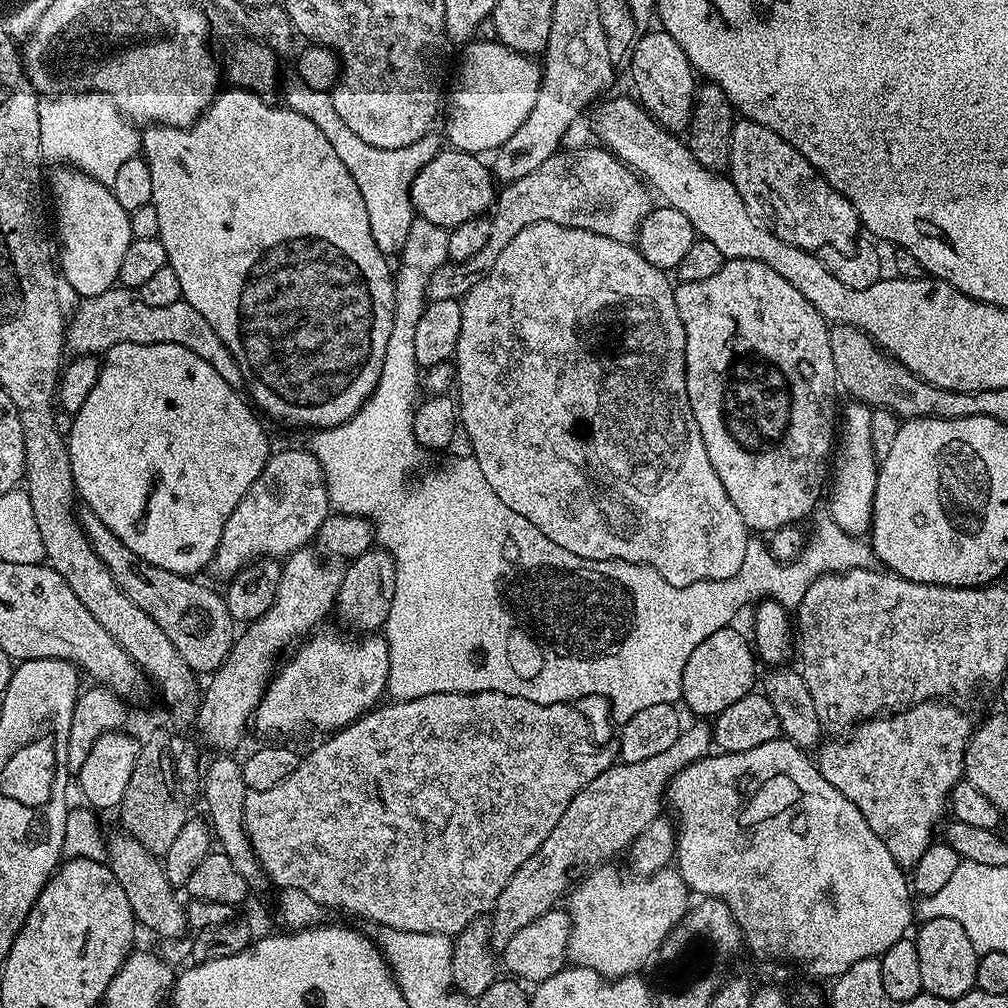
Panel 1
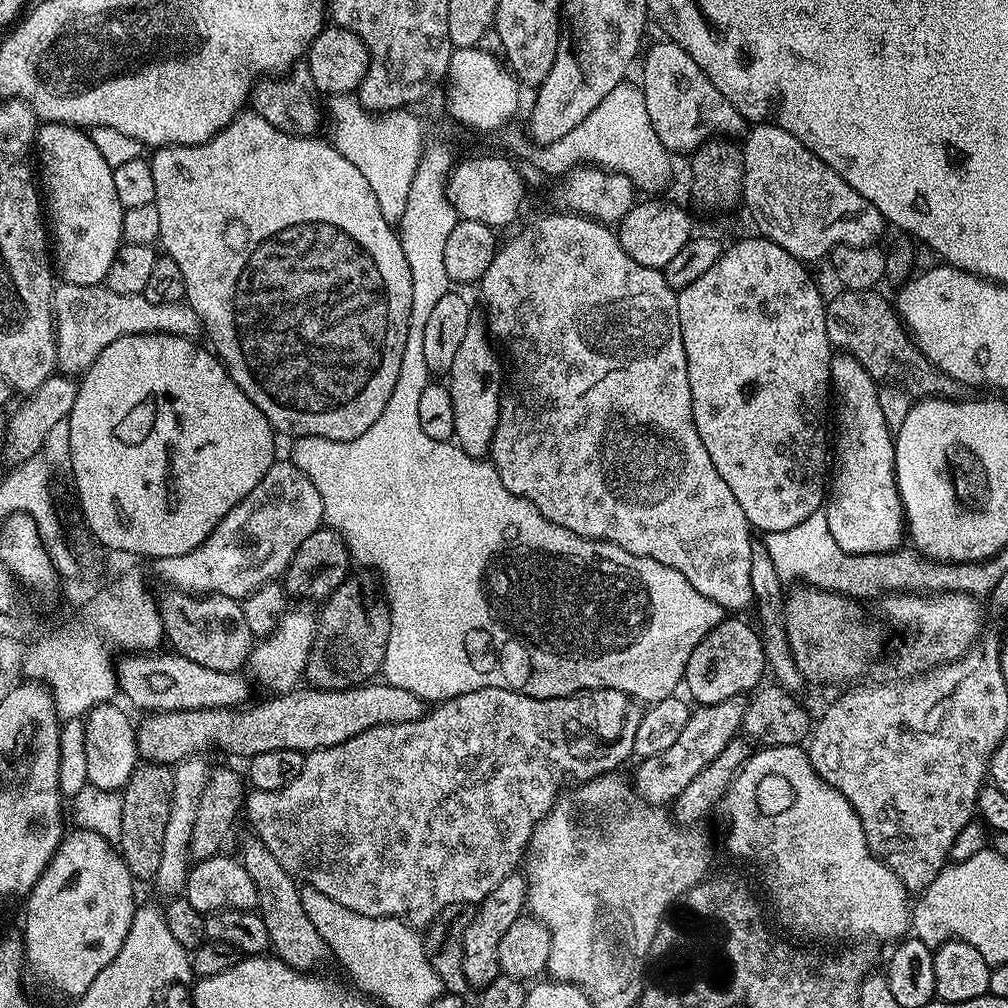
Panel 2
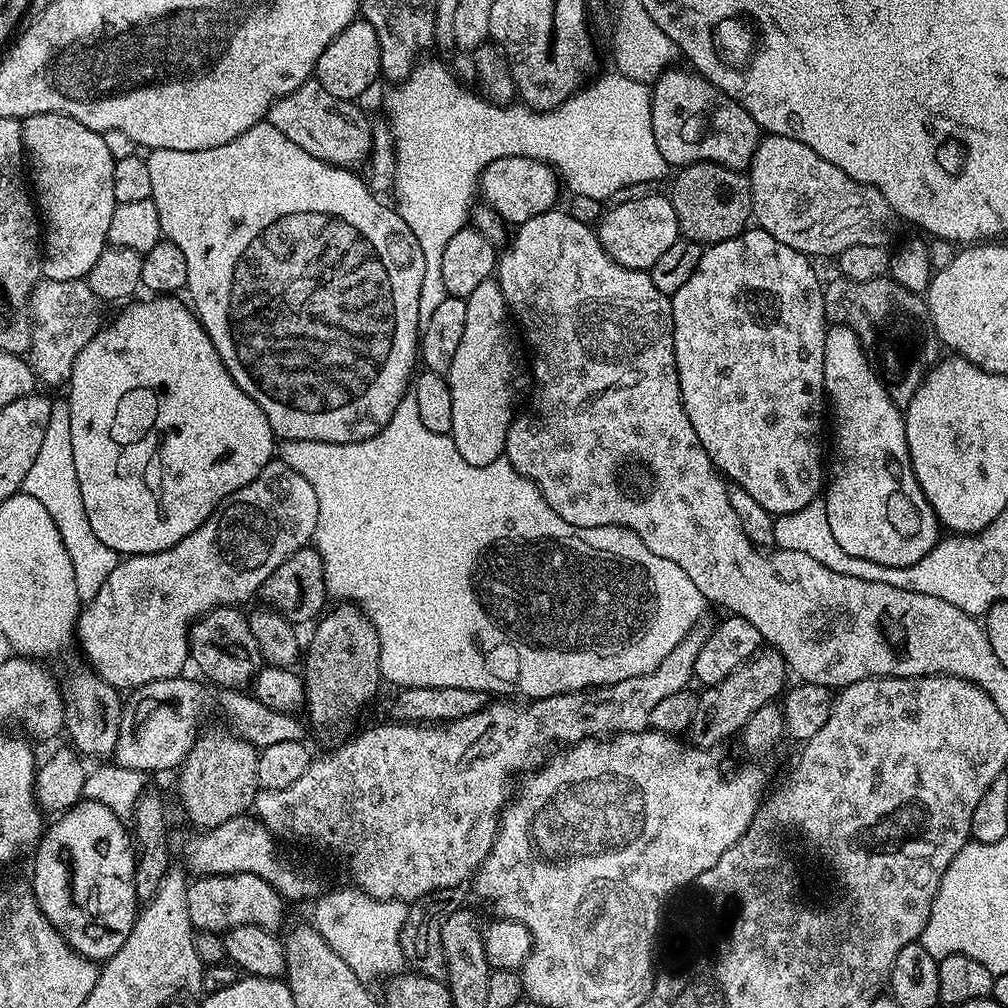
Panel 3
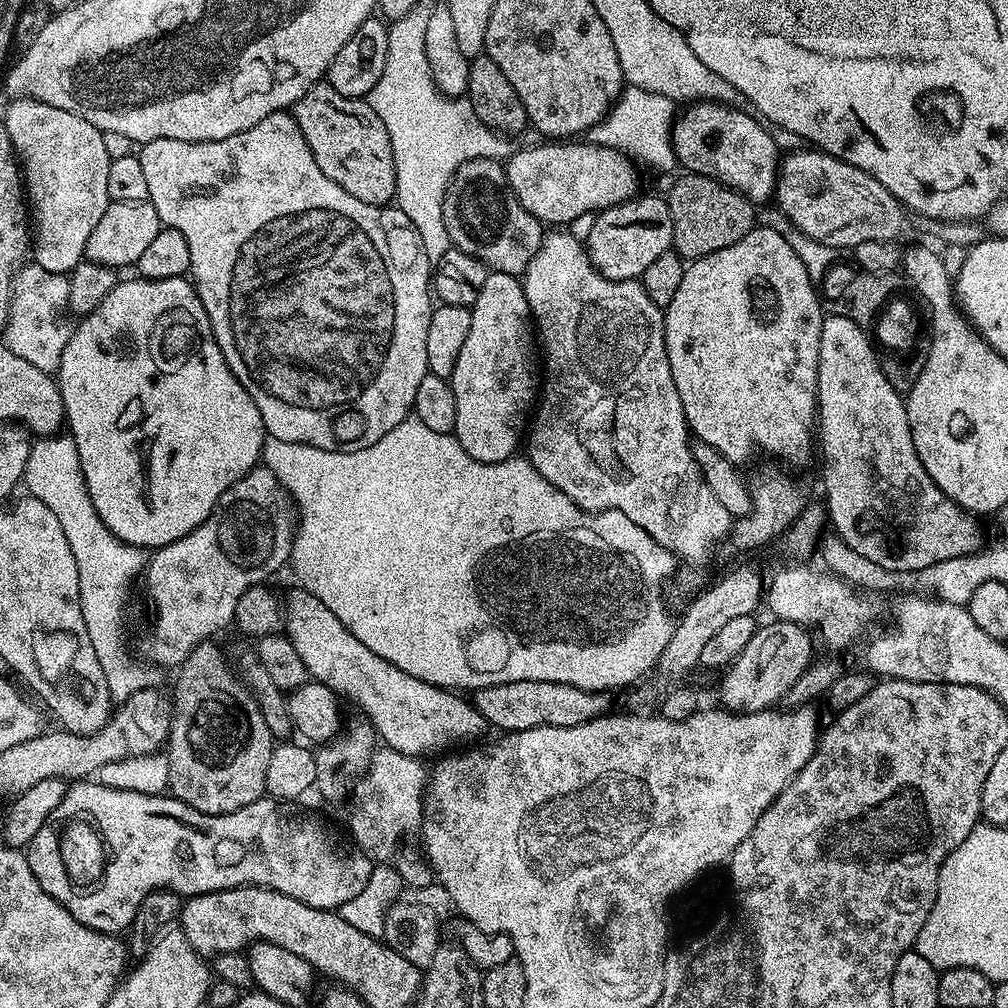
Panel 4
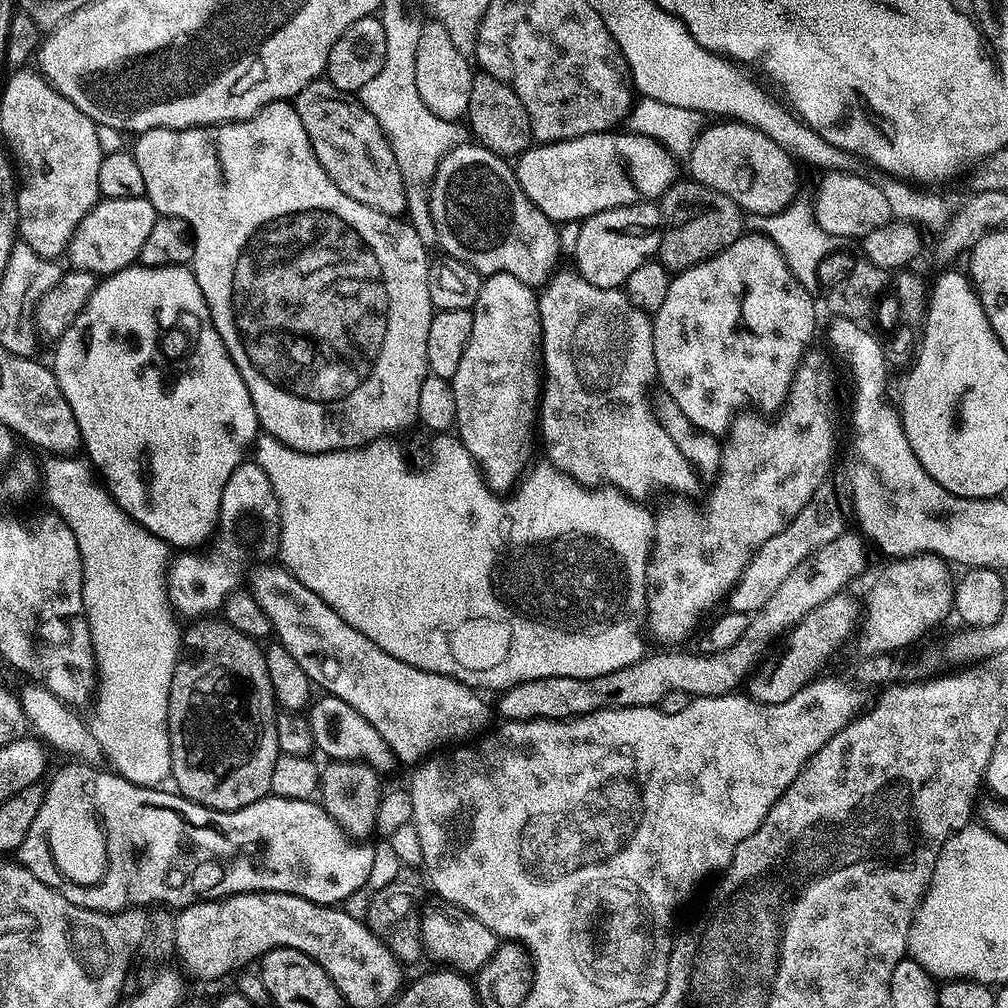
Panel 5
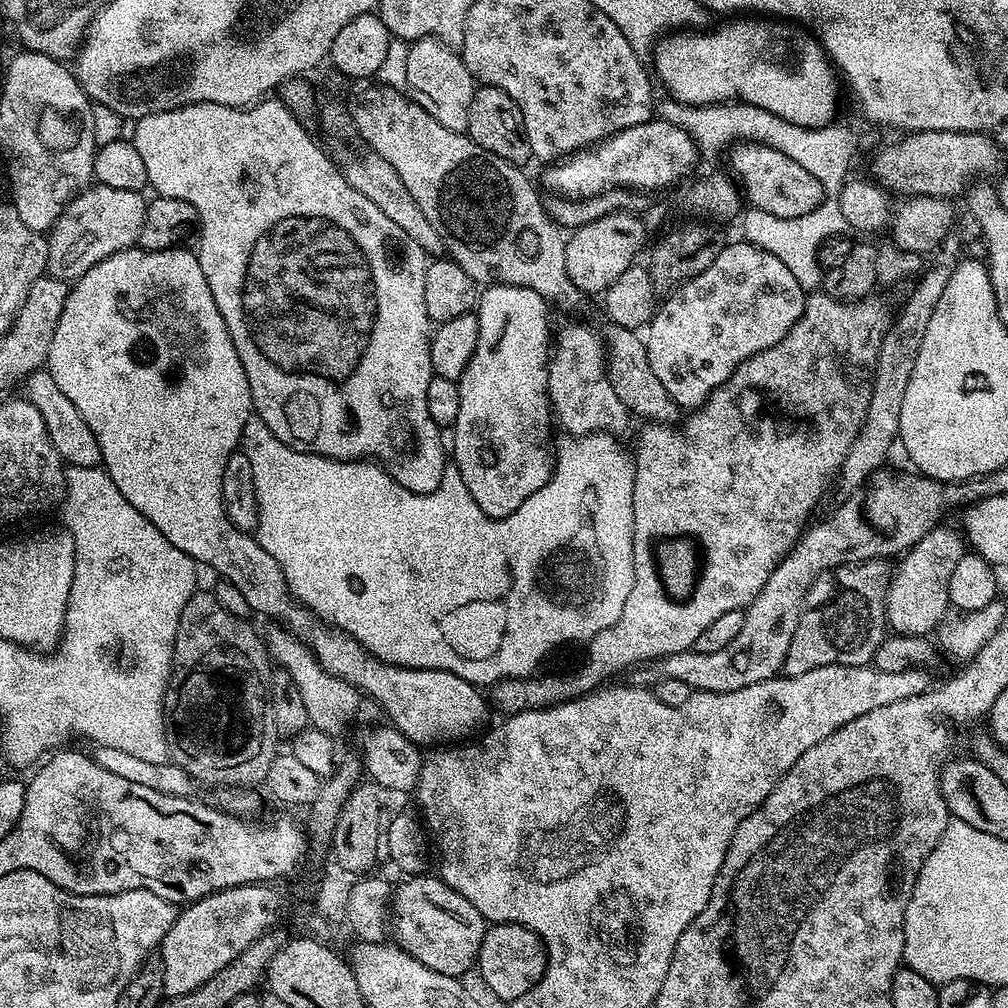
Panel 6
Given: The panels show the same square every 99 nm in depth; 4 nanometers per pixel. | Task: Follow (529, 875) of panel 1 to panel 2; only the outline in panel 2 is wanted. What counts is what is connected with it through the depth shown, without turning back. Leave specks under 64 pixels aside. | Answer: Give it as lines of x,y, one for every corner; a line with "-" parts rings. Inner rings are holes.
743,699
701,704
690,714
682,734
660,756
645,756
636,768
634,787
642,799
657,806
668,806
689,786
704,766
722,753
726,744
738,736
744,725
-
513,874
498,882
498,886
494,886
494,890
490,890
490,894
473,911
477,912
473,914
468,929
462,932
462,968
466,970
469,989
479,990
490,986
490,982
502,974
498,962
498,942
502,942
502,934
514,926
518,917
525,915
527,903
528,886
525,877

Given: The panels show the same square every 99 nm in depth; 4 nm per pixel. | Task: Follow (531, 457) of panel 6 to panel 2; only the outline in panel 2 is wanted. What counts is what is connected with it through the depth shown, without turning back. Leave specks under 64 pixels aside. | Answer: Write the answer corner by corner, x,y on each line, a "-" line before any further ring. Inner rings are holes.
474,318
466,330
466,338
462,346
458,346
458,354
454,357
454,366
450,373
450,387
452,397
454,398
454,426
456,427
455,439
466,454
477,458
484,458
492,451
492,439
494,430
498,426
500,417
500,405
502,403
502,388
500,392
500,383
505,383
506,376
500,373
501,357
496,357
497,349
494,347
494,341
486,327
485,321
480,318

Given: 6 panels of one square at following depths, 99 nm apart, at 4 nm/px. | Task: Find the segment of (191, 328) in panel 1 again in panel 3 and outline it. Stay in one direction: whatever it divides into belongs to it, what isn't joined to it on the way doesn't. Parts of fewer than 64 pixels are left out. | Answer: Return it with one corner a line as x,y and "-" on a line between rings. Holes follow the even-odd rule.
41,279
36,285
32,291
32,301
28,304
32,321
32,342
26,359
32,365
32,372
41,385
67,385
74,370
74,358
82,354
86,342
90,342
100,333
100,308
102,302
86,282

